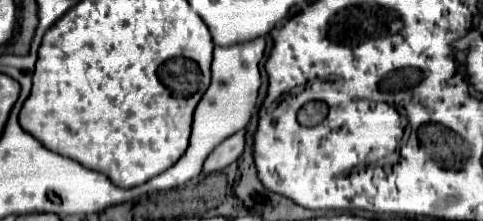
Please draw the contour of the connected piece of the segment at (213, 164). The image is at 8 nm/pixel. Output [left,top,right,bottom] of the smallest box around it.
[201,131,245,175]

